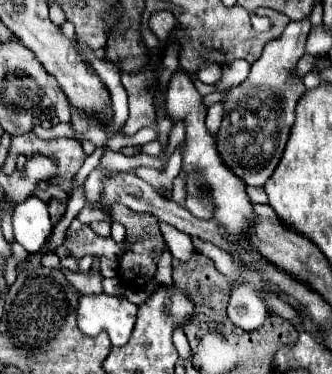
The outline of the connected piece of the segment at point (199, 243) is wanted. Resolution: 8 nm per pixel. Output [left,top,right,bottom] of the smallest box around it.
[191,237,241,281]

